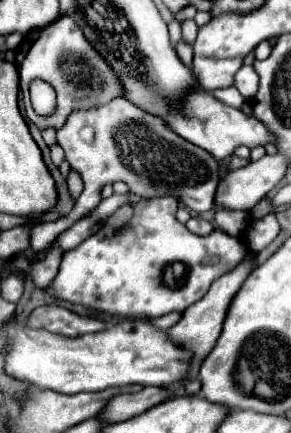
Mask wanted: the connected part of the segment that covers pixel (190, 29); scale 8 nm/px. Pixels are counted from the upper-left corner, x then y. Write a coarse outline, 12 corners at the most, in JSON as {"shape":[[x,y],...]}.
{"shape":[[193,19],[181,23],[183,39],[193,43],[197,37],[197,23]]}

